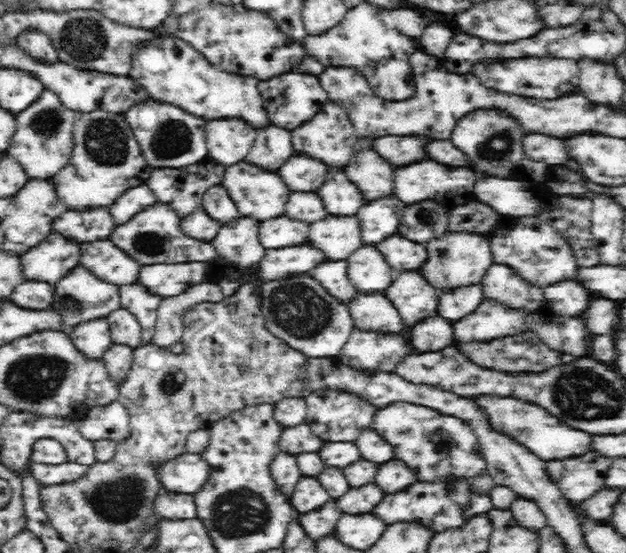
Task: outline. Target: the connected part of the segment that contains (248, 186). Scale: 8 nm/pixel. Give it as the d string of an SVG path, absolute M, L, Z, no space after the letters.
M246 160L226 166L222 185L225 186L231 199L237 204L241 216L246 215L261 222L284 215L285 203L292 192L277 170L269 171L266 167L259 167Z

